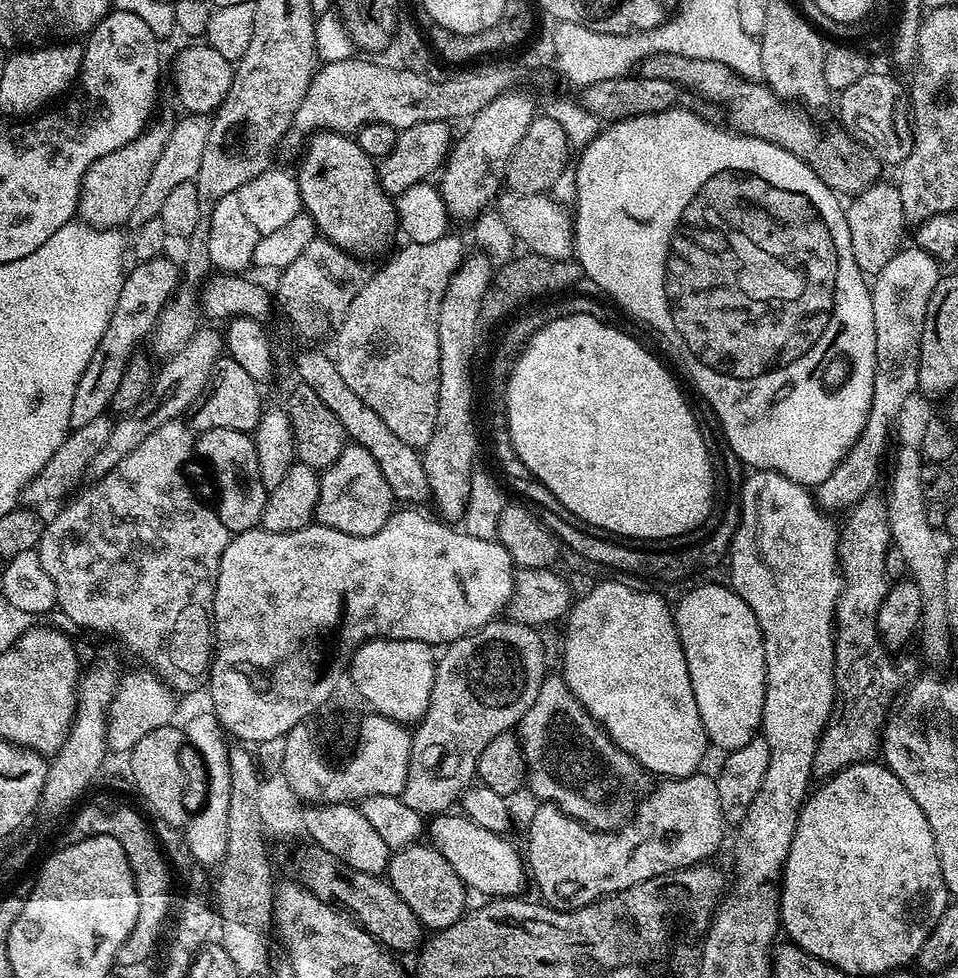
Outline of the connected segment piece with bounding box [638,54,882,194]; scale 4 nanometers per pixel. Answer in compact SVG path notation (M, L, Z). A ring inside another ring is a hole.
M654 54L638 65L638 72L646 78L666 78L677 86L683 85L685 89L693 88L706 99L724 104L728 111L727 123L735 131L743 136L762 138L774 146L782 146L782 150L794 153L799 160L805 160L814 169L827 188L837 194L861 192L881 179L882 164L876 153L853 140L843 130L819 132L815 122L808 117L811 115L803 107L781 100L767 84L743 79L720 62L682 58L682 54Z

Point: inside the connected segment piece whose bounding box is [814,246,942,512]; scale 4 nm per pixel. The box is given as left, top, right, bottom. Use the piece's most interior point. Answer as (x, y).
(900, 294)

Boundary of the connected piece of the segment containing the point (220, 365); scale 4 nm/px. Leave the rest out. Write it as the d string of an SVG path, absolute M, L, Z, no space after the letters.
M227 354L221 355L210 370L210 378L206 378L206 386L202 386L202 394L194 398L186 413L186 423L193 433L206 430L238 430L249 434L256 431L260 416L266 407L260 401L261 385L238 362L234 362Z

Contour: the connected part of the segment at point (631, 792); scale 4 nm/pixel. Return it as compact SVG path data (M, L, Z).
M552 674L545 675L542 686L538 690L538 698L534 698L534 706L530 706L530 710L526 710L526 714L518 725L518 739L520 742L520 753L524 755L524 766L526 769L526 788L532 791L537 801L545 804L553 804L555 808L560 808L570 818L574 818L580 824L592 829L593 832L618 832L625 824L629 823L635 817L637 807L641 800L645 799L646 793L649 791L650 781L649 773L630 754L626 754L623 750L608 737L602 725L592 717L591 714L584 709L582 702L578 702L578 698L574 698L574 694L570 690L570 686L566 686L563 675Z

